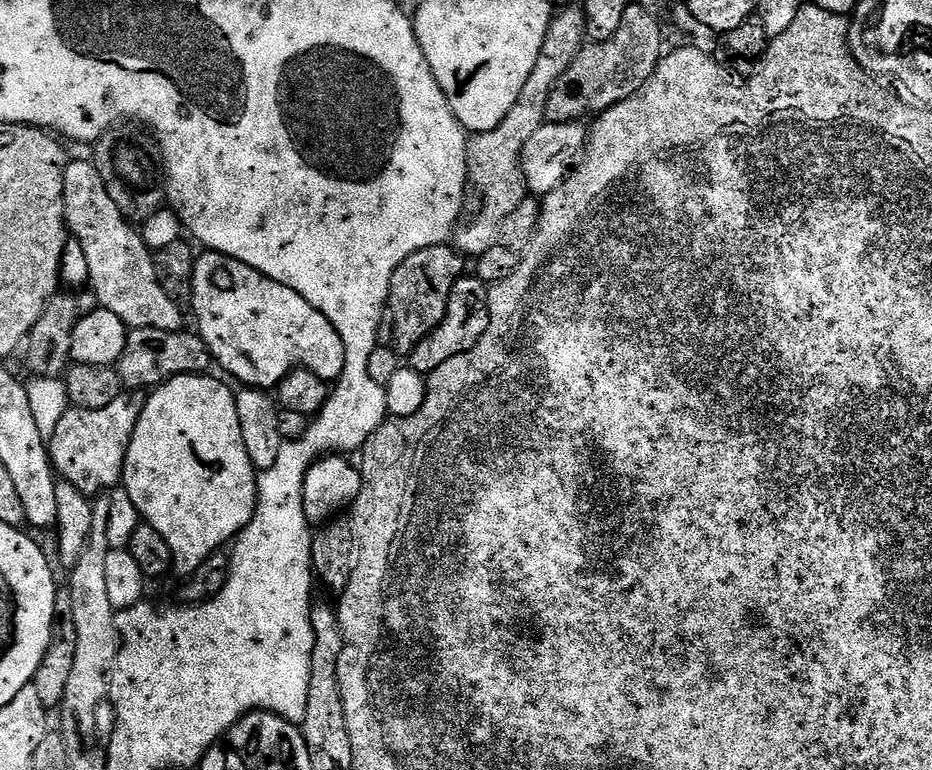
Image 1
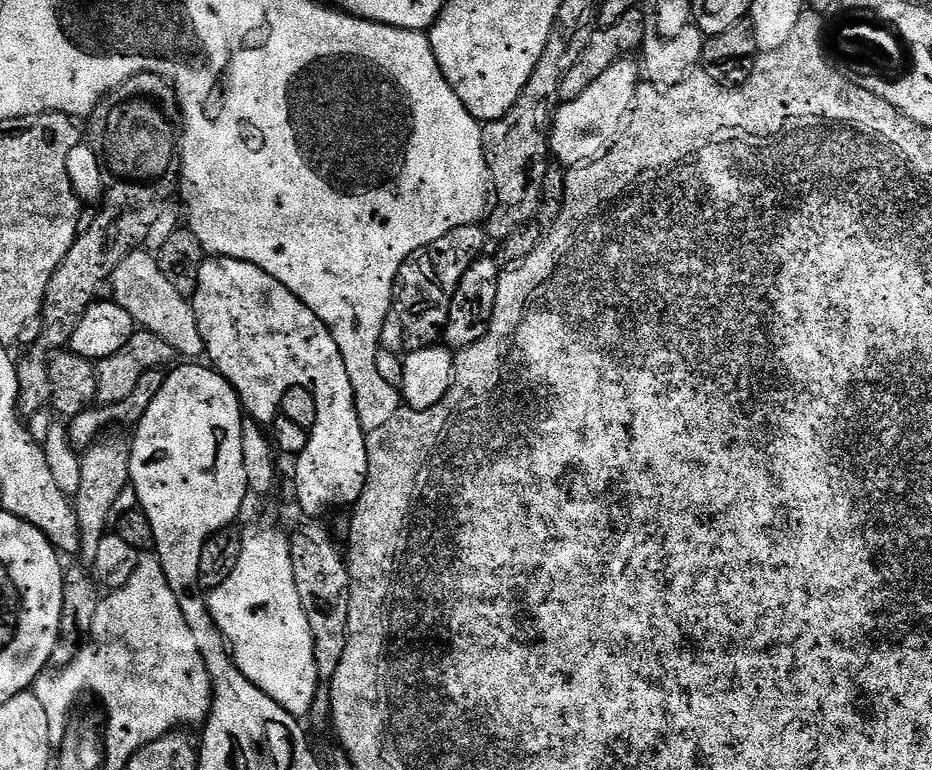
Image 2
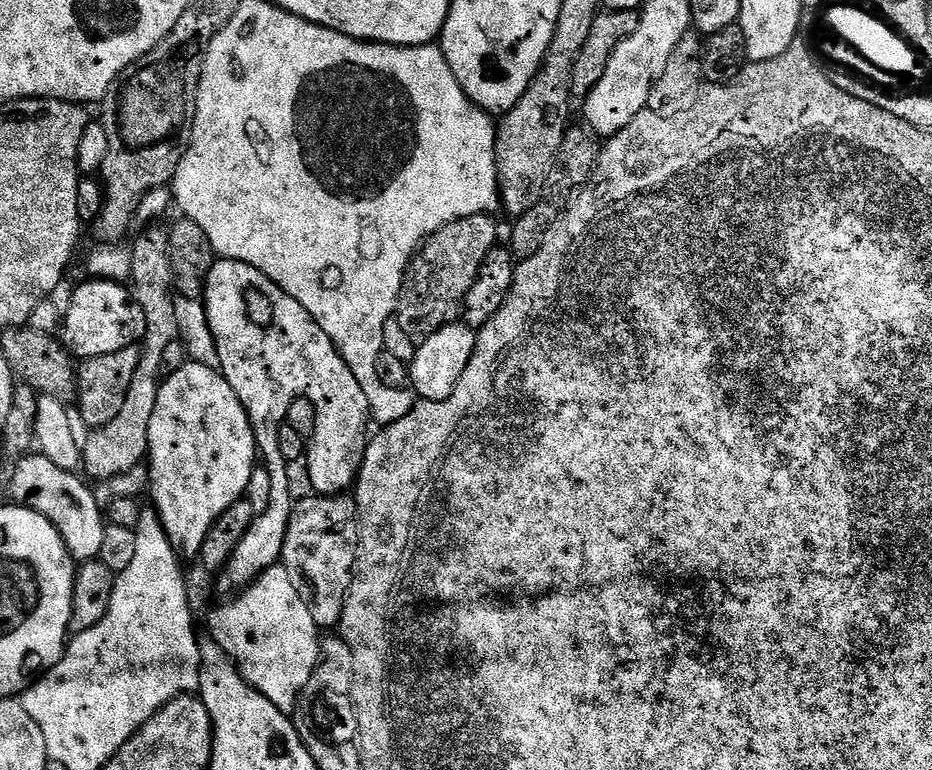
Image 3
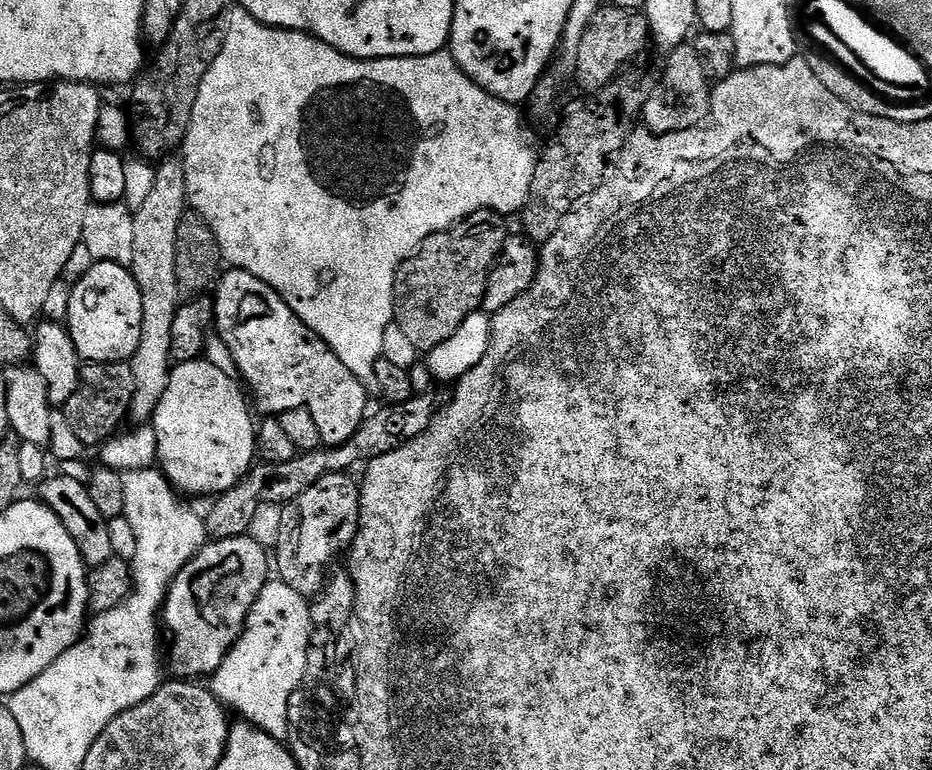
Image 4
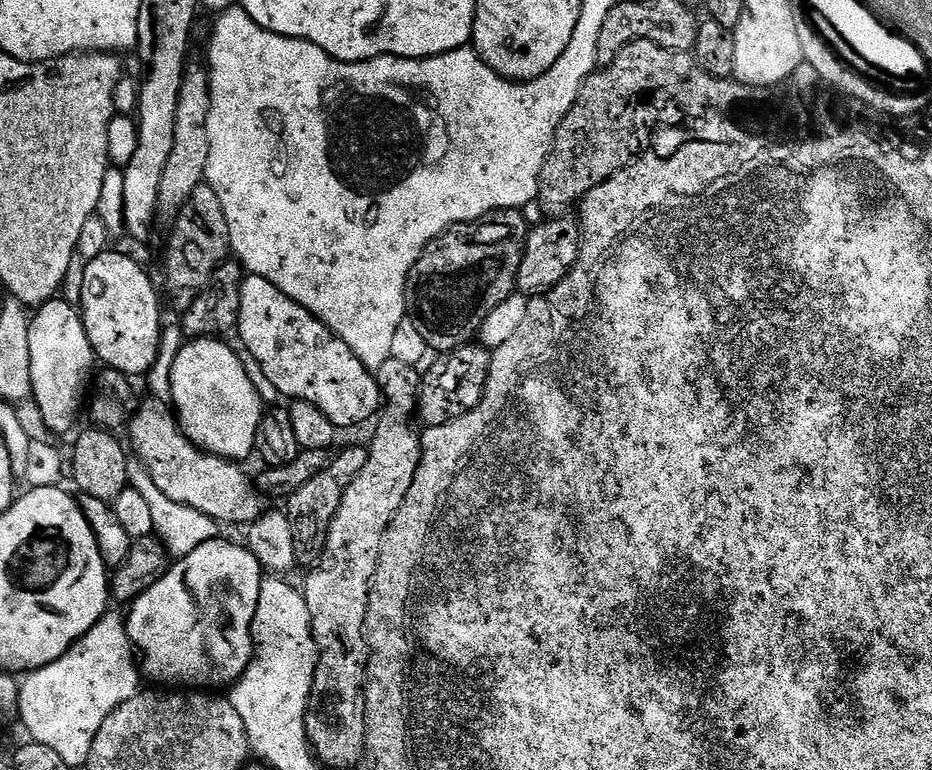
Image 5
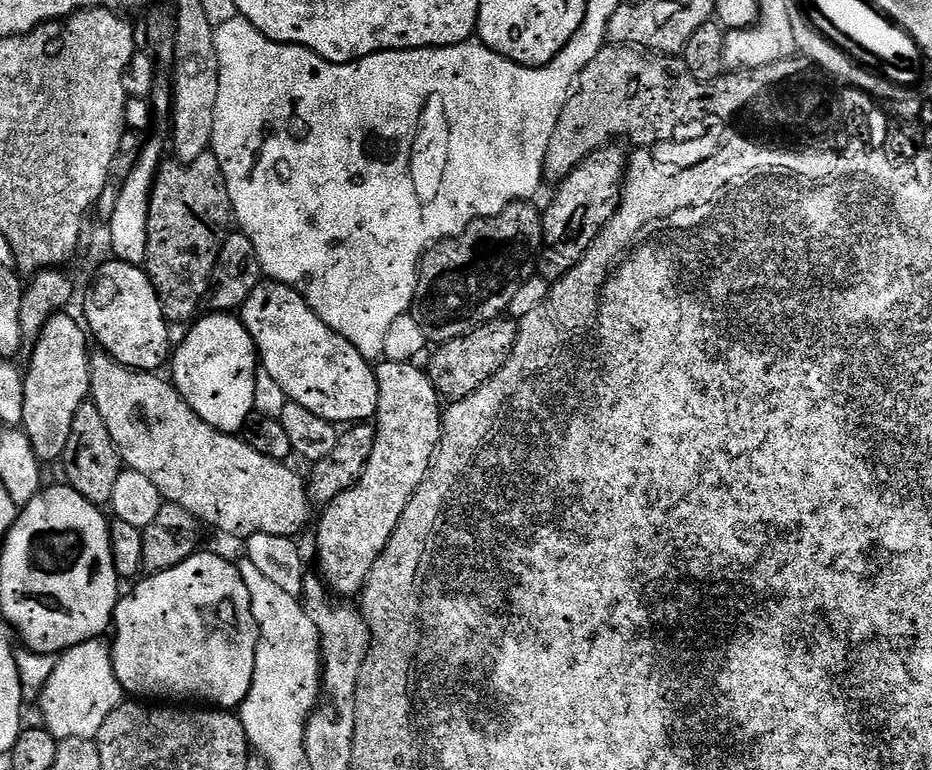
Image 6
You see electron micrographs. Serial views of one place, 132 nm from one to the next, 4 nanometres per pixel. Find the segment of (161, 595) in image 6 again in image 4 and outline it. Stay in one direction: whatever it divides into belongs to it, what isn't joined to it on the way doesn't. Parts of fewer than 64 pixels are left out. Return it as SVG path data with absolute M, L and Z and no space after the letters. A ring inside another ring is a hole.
M239 536L238 538L230 538L229 540L218 540L215 542L208 542L204 548L189 563L180 573L173 578L173 582L168 590L168 596L165 598L164 607L162 611L162 624L168 632L172 635L172 668L177 677L180 678L204 678L200 676L211 677L222 666L222 662L228 657L228 651L234 647L237 640L240 638L241 632L244 631L244 623L250 614L250 610L254 606L254 602L258 598L258 594L263 590L265 584L270 579L270 556L257 540L253 540L251 536Z

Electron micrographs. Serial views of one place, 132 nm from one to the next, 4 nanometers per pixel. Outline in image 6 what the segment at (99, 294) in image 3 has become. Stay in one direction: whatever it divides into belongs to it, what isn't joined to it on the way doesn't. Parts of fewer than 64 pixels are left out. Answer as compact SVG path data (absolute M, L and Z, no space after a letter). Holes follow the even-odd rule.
M115 258L109 259L109 264L104 264L96 272L92 285L88 288L88 297L84 300L84 316L87 331L91 339L98 343L99 351L107 356L112 356L122 366L133 368L139 372L156 372L160 367L165 367L170 356L170 345L167 330L170 321L164 317L164 307L160 296L154 290L147 271L139 264L127 264Z

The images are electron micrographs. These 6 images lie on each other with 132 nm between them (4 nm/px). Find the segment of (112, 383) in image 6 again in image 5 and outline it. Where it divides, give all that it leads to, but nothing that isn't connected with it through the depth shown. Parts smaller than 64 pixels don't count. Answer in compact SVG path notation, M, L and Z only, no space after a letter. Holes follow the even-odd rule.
M149 402L135 409L126 425L127 443L135 459L149 472L155 486L173 502L208 515L220 526L225 524L253 524L266 511L265 497L255 483L243 472L239 463L223 460L202 451L198 445L188 440L188 435L180 428L180 422L170 411L167 403Z

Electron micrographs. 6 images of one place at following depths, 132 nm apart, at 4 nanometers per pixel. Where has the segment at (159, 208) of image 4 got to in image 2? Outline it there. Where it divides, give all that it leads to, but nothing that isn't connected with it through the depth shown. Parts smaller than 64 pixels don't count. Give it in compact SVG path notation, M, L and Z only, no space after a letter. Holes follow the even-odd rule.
M105 433L81 455L81 485L78 486L78 494L72 498L72 501L79 526L80 550L78 556L81 563L86 566L92 565L99 549L99 543L102 542L104 535L107 535L115 499L130 484L129 454L131 445L126 438L124 440L114 433Z

